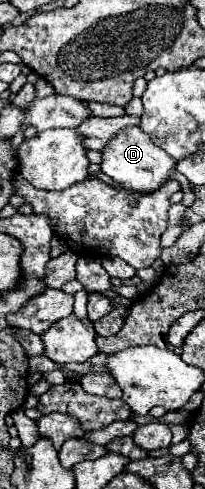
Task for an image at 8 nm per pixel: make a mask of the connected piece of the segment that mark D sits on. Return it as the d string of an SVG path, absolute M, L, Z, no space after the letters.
M128 128L120 132L116 138L112 138L104 152L102 152L102 172L110 176L116 184L120 184L126 190L136 192L154 192L160 186L164 186L168 180L172 180L172 172L176 168L176 160L170 158L162 148L158 148L146 132L140 128Z

